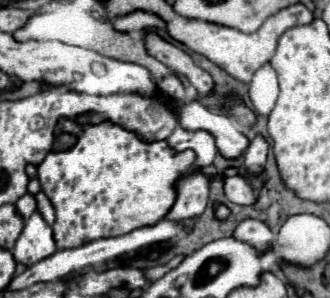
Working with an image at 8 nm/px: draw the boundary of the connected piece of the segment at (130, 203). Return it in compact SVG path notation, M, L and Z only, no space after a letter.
M60 118L54 134L70 134L76 138L76 144L72 148L52 150L38 164L38 180L42 192L50 198L56 210L52 230L58 248L76 248L98 238L128 234L136 228L144 228L144 224L158 224L168 214L168 208L172 208L172 200L176 200L176 192L172 192L176 176L184 176L184 172L196 172L196 168L192 168L192 164L196 162L194 152L172 152L166 140L156 140L156 144L148 144L146 140L140 140L136 132L128 132L128 128L112 124L112 120L102 120L100 124L78 124L74 120Z

